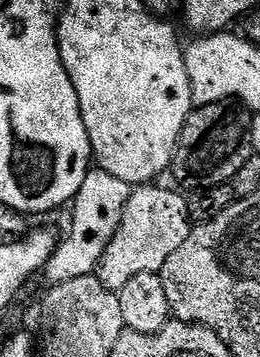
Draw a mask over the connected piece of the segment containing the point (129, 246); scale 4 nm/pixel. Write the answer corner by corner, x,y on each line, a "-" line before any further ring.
138,186
131,191
119,228
100,258
96,275
110,292
118,293
136,274
161,273
164,262
168,262
188,238
192,217
187,197
170,188
154,187
158,186

